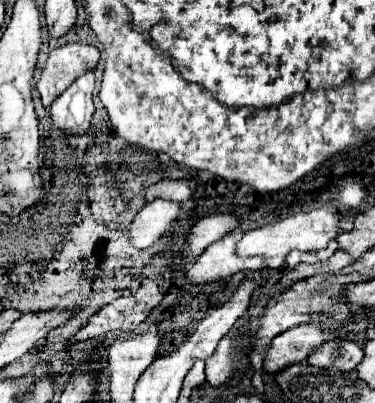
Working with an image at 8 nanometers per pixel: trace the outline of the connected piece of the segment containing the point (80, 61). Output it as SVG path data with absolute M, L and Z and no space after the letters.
M65 43L49 51L45 65L39 69L37 91L43 107L49 109L53 99L59 97L83 71L97 67L99 49L83 43Z

